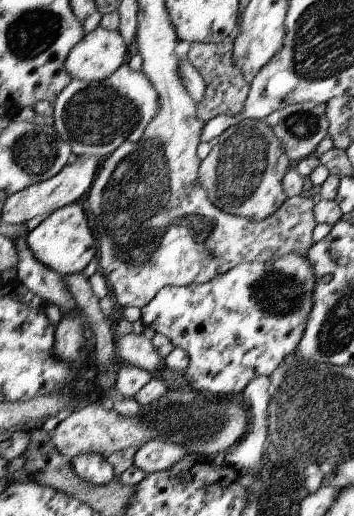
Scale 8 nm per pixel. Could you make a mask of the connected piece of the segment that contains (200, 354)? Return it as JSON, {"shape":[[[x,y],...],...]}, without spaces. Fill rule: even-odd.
{"shape":[[[286,254],[278,260],[270,260],[270,262],[262,262],[262,264],[256,264],[256,262],[250,262],[250,264],[240,264],[232,270],[228,270],[226,274],[220,274],[220,276],[214,276],[210,282],[206,284],[192,284],[192,286],[186,286],[186,288],[174,288],[174,286],[166,286],[166,288],[160,288],[158,294],[148,302],[148,306],[140,308],[140,322],[144,326],[148,326],[150,330],[154,330],[156,334],[162,334],[166,336],[174,348],[182,348],[188,356],[190,356],[190,362],[188,362],[188,368],[184,370],[184,378],[186,382],[192,386],[192,390],[198,390],[202,394],[208,394],[208,396],[236,396],[244,390],[244,386],[256,378],[256,376],[270,376],[278,366],[280,362],[292,354],[304,334],[304,322],[306,322],[306,316],[310,314],[310,308],[312,308],[312,288],[314,288],[314,274],[312,274],[312,266],[310,266],[310,260],[306,256],[298,256],[298,254]]]}

